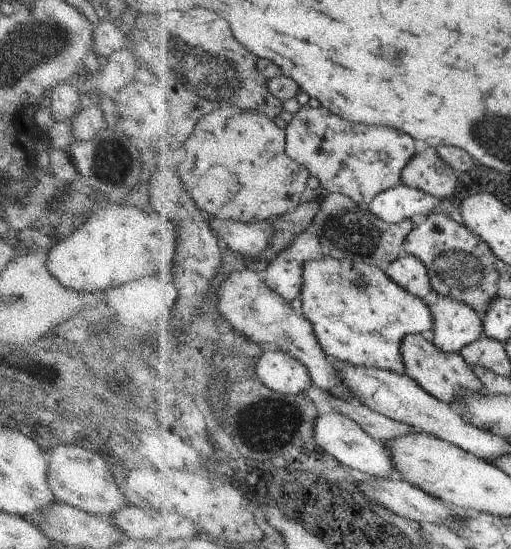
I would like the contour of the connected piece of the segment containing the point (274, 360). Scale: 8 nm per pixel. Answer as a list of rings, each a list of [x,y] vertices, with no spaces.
[[[289,352],[264,353],[257,364],[257,374],[265,386],[281,394],[301,394],[315,384],[309,368]]]

